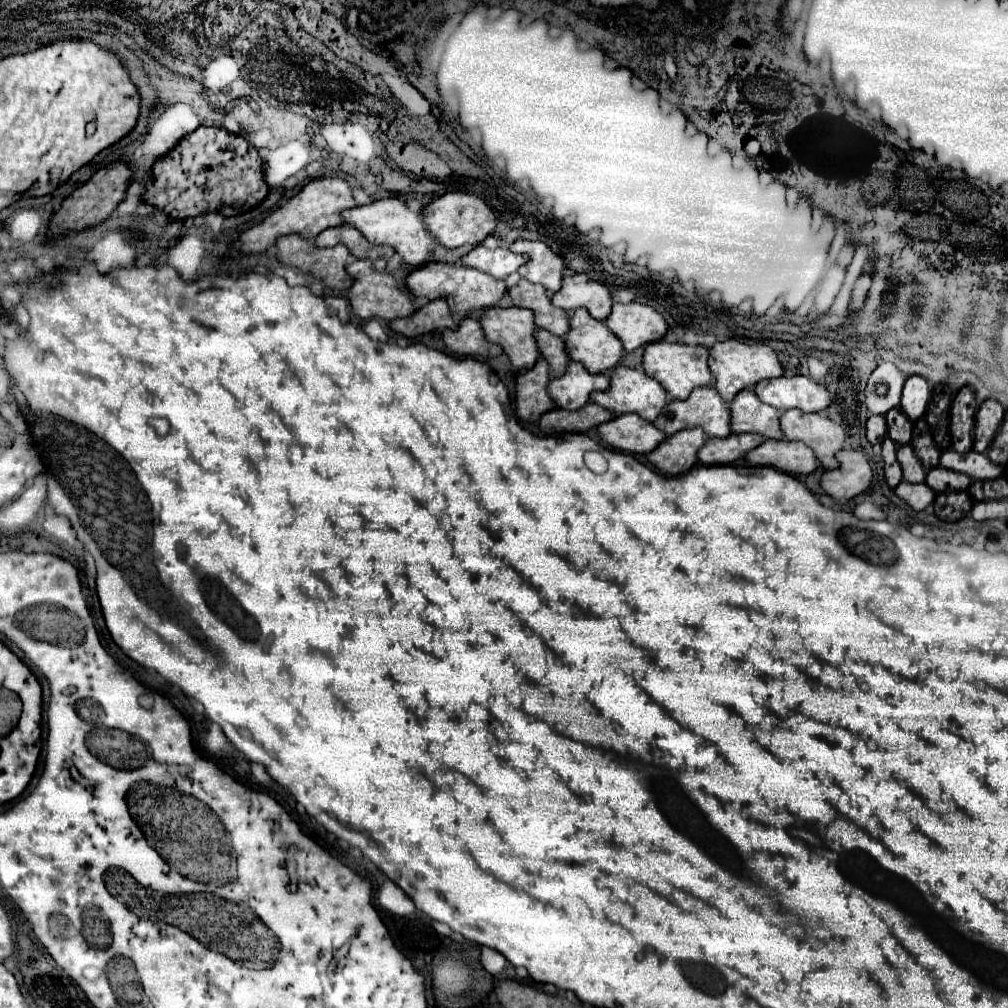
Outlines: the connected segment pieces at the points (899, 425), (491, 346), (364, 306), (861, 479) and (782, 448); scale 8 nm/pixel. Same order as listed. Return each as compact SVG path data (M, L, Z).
M900 407L890 409L886 413L886 425L888 425L890 439L894 439L898 445L910 443L910 439L912 439L912 421L904 415L904 411L900 411Z
M466 317L458 329L446 329L442 333L442 339L446 347L462 357L478 357L478 359L492 359L502 355L502 347L496 343L490 343L484 337L482 325L478 319Z
M368 259L350 261L346 265L346 271L354 277L354 285L352 285L350 293L348 293L348 299L352 303L354 315L358 315L360 319L368 321L372 317L380 317L384 321L392 321L392 319L398 319L398 317L410 317L416 311L410 293L396 283L394 275L374 271L374 265L370 265Z
M840 451L840 467L824 471L822 487L836 501L850 501L872 485L874 471L862 451Z
M764 441L754 451L746 453L746 461L760 467L774 467L788 475L808 475L818 467L814 451L802 441Z

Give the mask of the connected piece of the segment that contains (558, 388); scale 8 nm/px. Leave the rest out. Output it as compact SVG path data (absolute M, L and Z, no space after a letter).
M572 361L566 375L550 381L550 397L562 409L584 407L592 391L604 391L610 387L610 377L604 373L590 373L582 363Z

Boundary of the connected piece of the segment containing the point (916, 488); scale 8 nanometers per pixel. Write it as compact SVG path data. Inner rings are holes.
M902 481L902 483L894 489L894 493L896 493L900 499L904 499L914 511L926 509L926 507L934 501L934 497L936 497L936 493L934 493L926 483L906 483L906 481Z

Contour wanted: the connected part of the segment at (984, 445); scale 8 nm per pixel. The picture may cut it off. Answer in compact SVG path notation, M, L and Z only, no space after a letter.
M986 399L976 413L976 427L974 427L974 451L984 453L994 439L998 427L1004 419L1004 407L996 399Z

